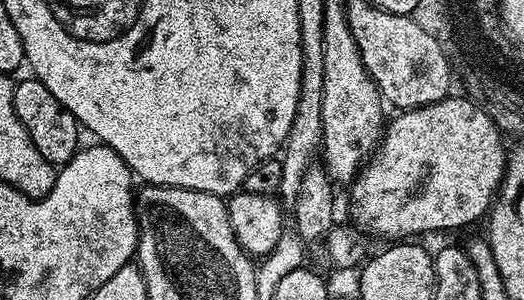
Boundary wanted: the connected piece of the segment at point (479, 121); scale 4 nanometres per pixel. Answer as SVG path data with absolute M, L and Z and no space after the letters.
M449 95L433 105L405 109L387 122L375 153L351 182L352 217L357 229L376 237L412 239L415 233L436 233L439 229L460 229L483 218L496 200L506 164L505 138L490 116L475 100Z

